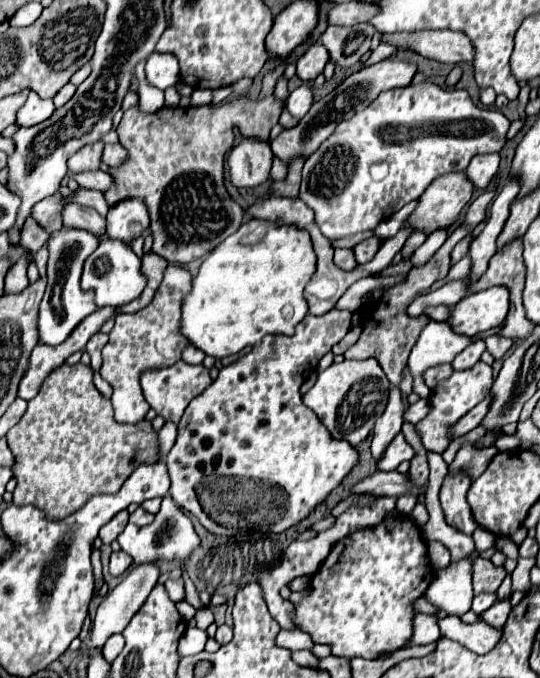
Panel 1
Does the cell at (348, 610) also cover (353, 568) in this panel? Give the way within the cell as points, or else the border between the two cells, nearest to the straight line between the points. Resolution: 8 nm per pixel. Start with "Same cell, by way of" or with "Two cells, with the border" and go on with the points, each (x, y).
Same cell, by way of (341, 600), (351, 580)

